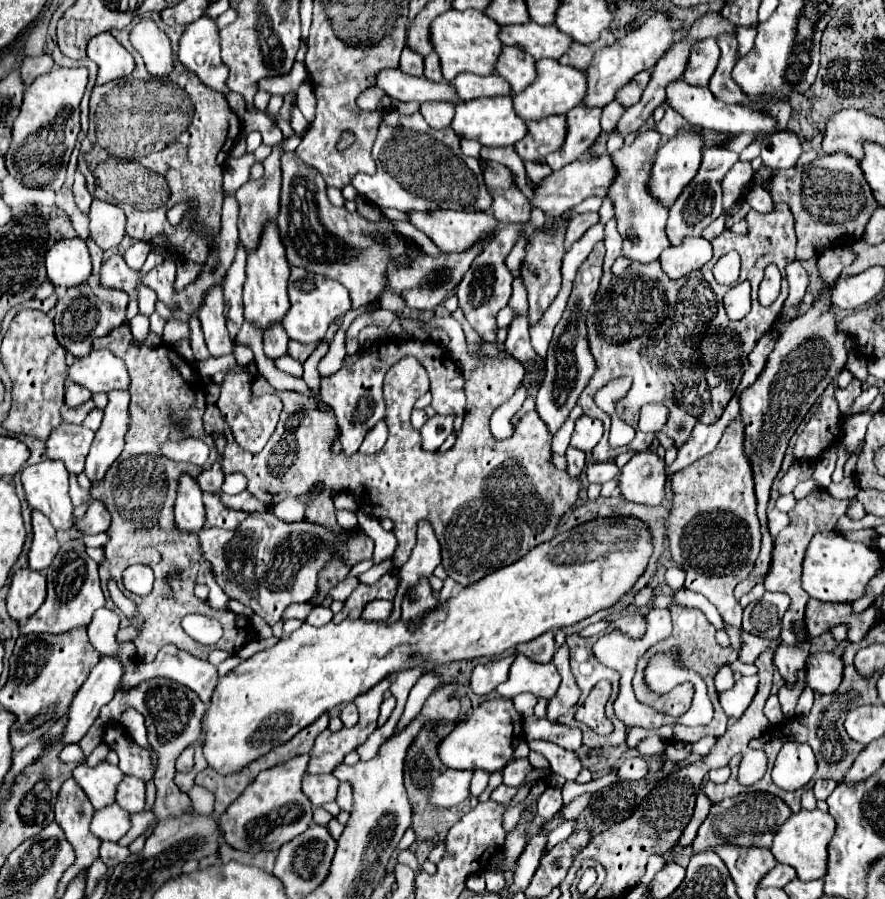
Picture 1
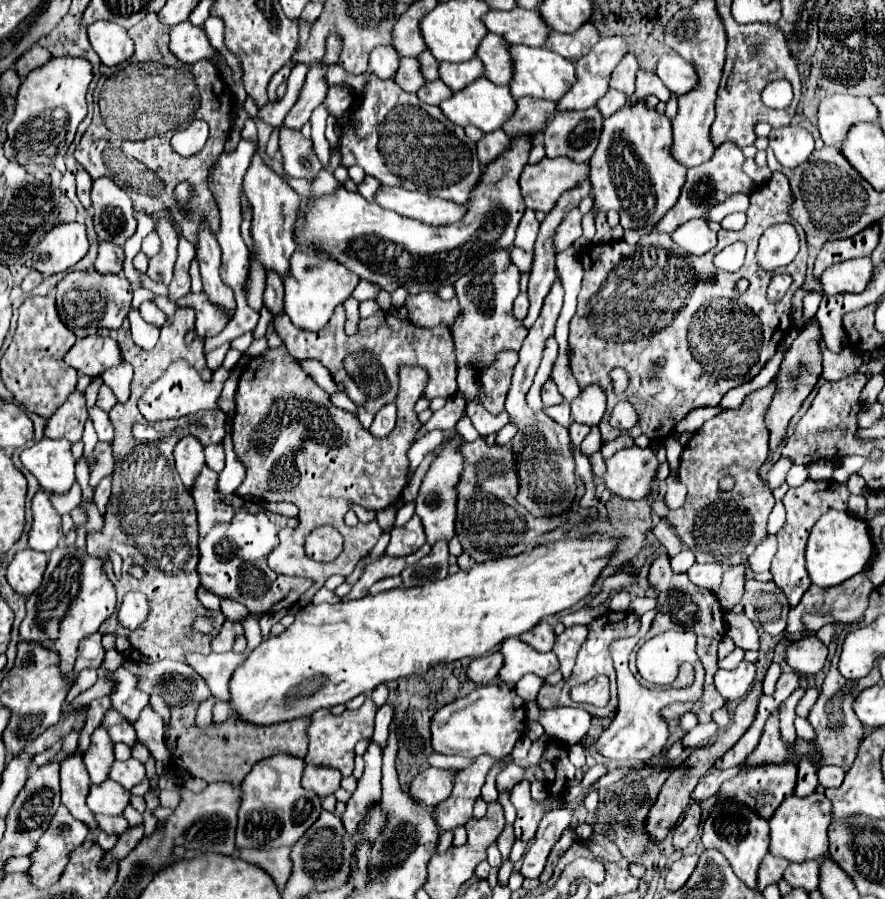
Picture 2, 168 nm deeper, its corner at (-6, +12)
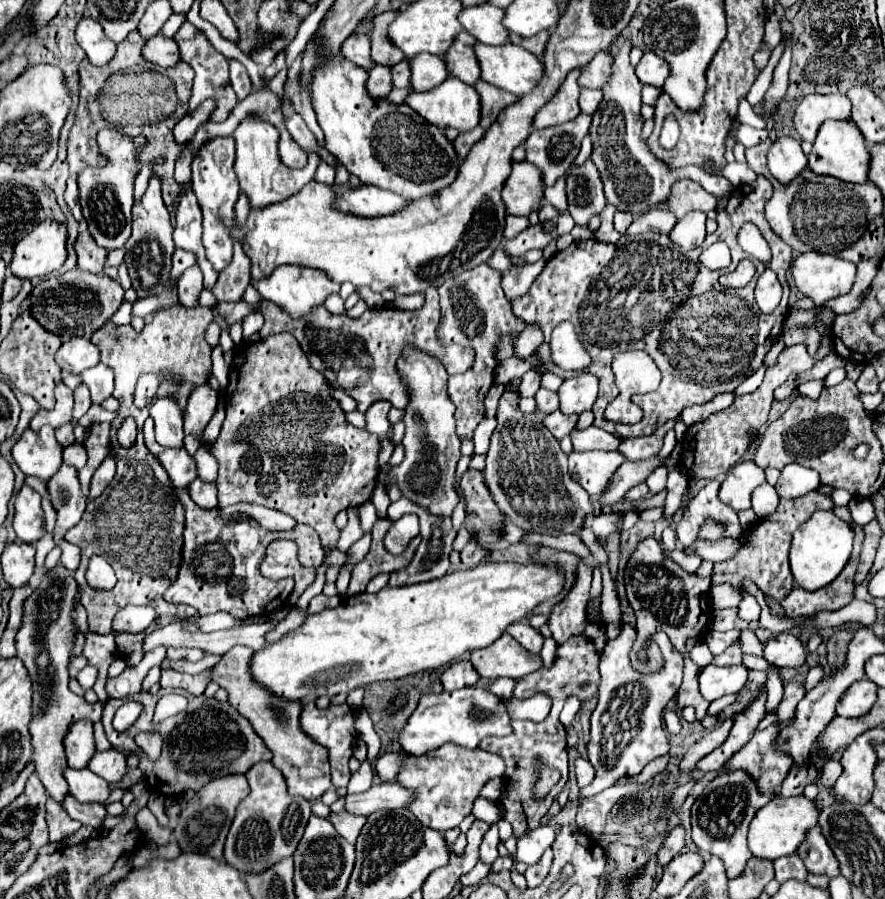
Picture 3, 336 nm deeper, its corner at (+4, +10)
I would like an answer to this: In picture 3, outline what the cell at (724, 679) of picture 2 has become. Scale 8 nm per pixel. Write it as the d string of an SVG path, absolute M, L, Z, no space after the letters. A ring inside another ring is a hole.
M708 665L700 671L700 693L704 699L714 701L724 695L738 693L748 679L748 669L744 665L734 667L718 667Z

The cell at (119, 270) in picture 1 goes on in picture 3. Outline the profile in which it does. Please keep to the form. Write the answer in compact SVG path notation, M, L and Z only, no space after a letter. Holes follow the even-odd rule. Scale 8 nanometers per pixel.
M82 231L78 235L74 249L78 253L78 267L80 269L84 269L88 273L102 273L102 269L106 265L108 251L98 247L88 231Z

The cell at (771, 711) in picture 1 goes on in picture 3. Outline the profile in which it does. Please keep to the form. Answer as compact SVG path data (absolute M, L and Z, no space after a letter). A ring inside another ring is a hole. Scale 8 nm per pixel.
M744 629L744 631L742 631L740 641L742 641L742 649L744 649L744 653L762 657L762 649L764 649L764 645L758 641L758 637L756 637L750 629Z

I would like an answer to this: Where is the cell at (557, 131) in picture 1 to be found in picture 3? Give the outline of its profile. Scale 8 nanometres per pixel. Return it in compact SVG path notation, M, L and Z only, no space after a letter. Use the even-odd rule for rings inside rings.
M478 81L474 87L478 89L480 101L482 101L482 123L480 125L484 129L488 129L496 121L496 117L500 115L504 107L512 105L518 99L512 93L506 93L502 89L496 89L494 85L488 85L486 81Z

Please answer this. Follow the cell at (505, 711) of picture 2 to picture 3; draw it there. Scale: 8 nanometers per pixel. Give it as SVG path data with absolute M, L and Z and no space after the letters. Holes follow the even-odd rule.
M464 687L458 691L444 691L440 695L424 695L408 719L406 727L400 735L400 745L406 753L422 755L430 749L438 749L444 743L454 741L466 749L474 749L480 745L484 737L496 735L506 737L512 733L510 715L506 711L506 703L482 687Z

